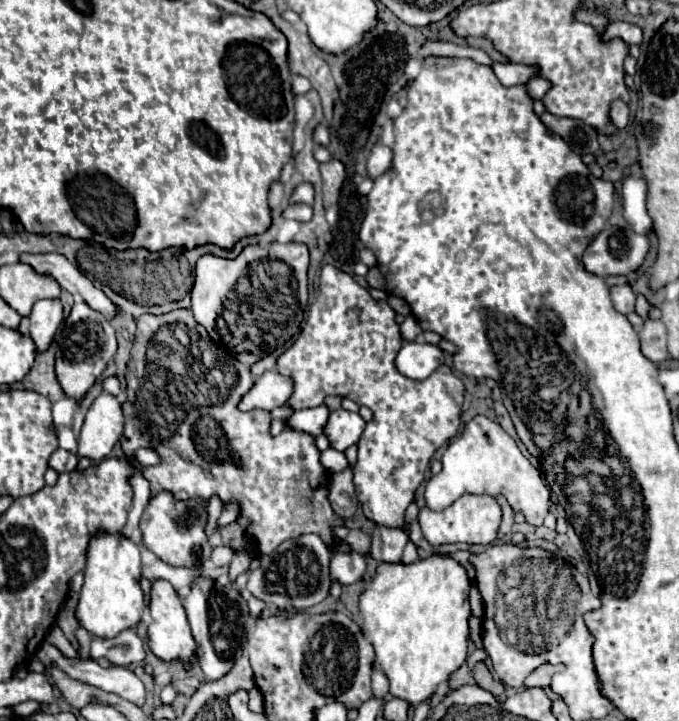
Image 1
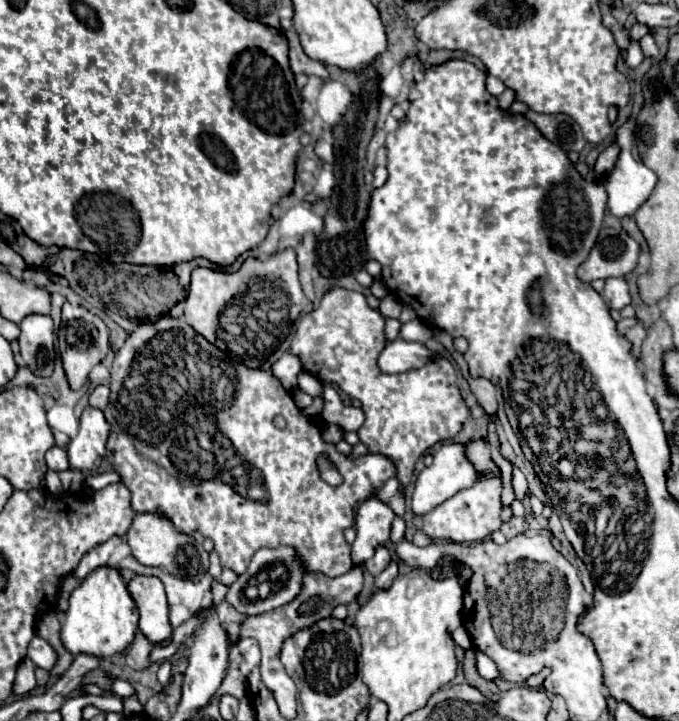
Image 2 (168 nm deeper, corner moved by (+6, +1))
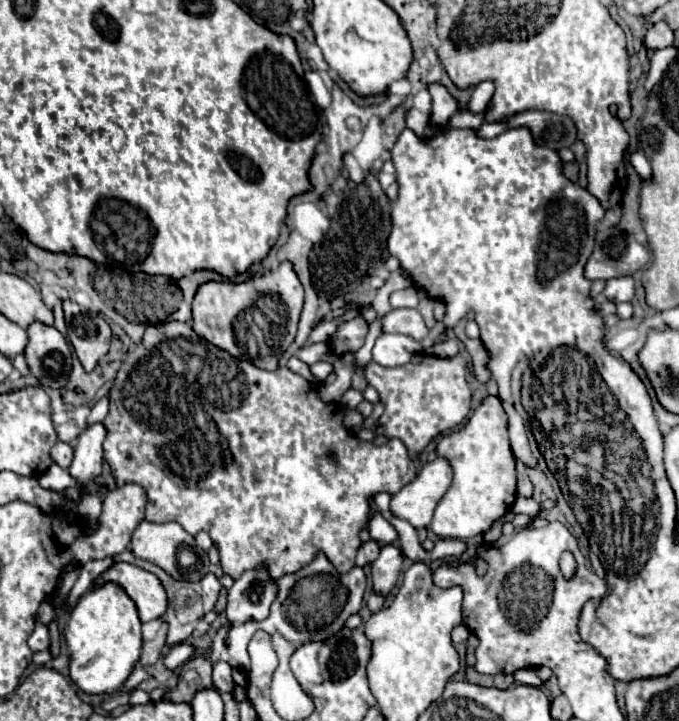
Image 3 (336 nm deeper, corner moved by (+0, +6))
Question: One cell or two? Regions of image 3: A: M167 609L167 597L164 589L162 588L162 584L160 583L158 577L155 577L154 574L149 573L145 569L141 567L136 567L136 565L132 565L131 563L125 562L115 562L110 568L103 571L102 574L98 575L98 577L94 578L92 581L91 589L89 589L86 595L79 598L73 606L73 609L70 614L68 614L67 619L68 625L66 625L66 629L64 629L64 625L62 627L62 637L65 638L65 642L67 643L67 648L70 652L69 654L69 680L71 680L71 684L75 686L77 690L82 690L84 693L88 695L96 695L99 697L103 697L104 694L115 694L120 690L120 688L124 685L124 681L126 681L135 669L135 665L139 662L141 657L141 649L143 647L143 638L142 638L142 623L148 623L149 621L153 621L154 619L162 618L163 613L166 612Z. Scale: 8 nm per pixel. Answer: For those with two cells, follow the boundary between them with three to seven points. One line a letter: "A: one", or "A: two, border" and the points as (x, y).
A: two, border (91, 588), (100, 587), (105, 582), (116, 584), (133, 603), (142, 622)

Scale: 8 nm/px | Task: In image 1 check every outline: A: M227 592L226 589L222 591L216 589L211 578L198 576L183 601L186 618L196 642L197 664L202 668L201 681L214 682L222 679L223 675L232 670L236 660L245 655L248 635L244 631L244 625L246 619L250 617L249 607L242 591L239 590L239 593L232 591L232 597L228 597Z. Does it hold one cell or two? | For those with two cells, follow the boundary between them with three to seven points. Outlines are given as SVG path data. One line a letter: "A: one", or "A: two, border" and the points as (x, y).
A: one

